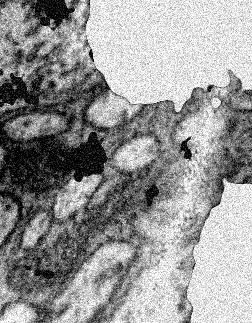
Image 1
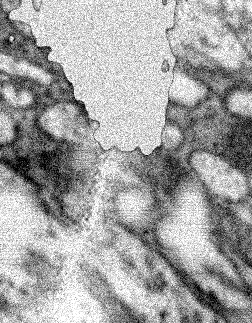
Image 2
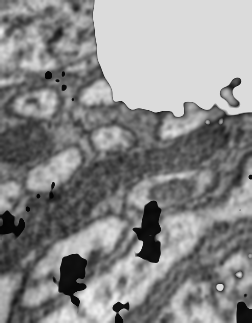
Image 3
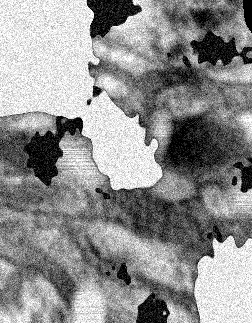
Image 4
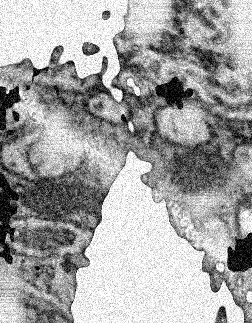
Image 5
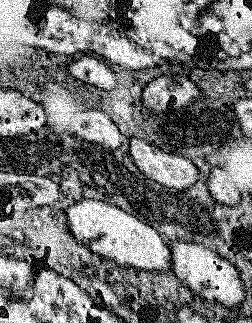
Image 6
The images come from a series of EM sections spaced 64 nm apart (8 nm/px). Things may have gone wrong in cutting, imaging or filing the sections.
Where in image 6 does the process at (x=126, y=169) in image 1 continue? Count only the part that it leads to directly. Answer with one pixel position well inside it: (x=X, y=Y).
(x=97, y=126)

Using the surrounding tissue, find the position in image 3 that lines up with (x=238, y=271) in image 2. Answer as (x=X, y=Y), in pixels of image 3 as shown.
(x=22, y=271)

